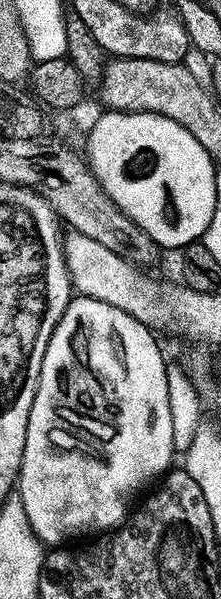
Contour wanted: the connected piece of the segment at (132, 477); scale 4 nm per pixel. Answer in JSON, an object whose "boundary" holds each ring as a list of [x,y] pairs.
{"boundary":[[[78,295],[71,298],[70,304],[64,309],[64,313],[48,341],[48,349],[44,353],[36,397],[32,401],[28,429],[24,437],[22,468],[18,470],[16,480],[16,493],[22,498],[24,513],[34,530],[34,536],[42,540],[43,544],[62,545],[67,541],[74,541],[70,539],[84,534],[85,531],[94,531],[90,533],[109,532],[125,520],[132,507],[130,498],[141,487],[149,488],[155,480],[165,476],[166,472],[171,470],[173,463],[170,462],[176,458],[176,452],[172,445],[172,409],[168,409],[168,377],[166,376],[168,359],[167,356],[162,356],[162,351],[158,348],[154,335],[155,332],[151,328],[145,327],[135,317],[112,305],[105,304],[104,301],[94,300],[90,296]]]}

